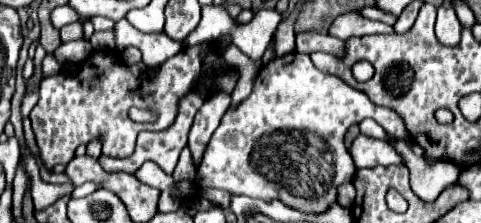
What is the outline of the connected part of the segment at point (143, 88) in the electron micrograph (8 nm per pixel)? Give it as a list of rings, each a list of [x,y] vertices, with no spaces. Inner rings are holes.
[[[202,42],[190,48],[184,48],[180,54],[172,56],[170,60],[166,60],[156,72],[150,74],[140,74],[134,76],[132,72],[128,72],[128,64],[124,62],[124,58],[116,52],[116,50],[94,50],[88,60],[76,68],[76,72],[60,72],[54,76],[46,76],[40,82],[40,100],[34,106],[34,110],[30,112],[30,122],[32,122],[32,130],[36,136],[36,144],[40,148],[40,158],[42,164],[52,172],[56,164],[68,164],[75,156],[75,151],[80,144],[88,144],[94,138],[98,138],[102,142],[102,154],[104,156],[112,156],[112,158],[120,158],[120,156],[130,156],[134,152],[136,146],[136,136],[142,130],[164,130],[170,124],[174,124],[176,114],[178,114],[178,100],[182,100],[196,84],[200,78],[200,68],[202,68],[202,60],[208,54],[210,42]],[[132,106],[138,108],[152,108],[158,112],[158,120],[154,124],[136,124],[130,120],[128,110]]]

